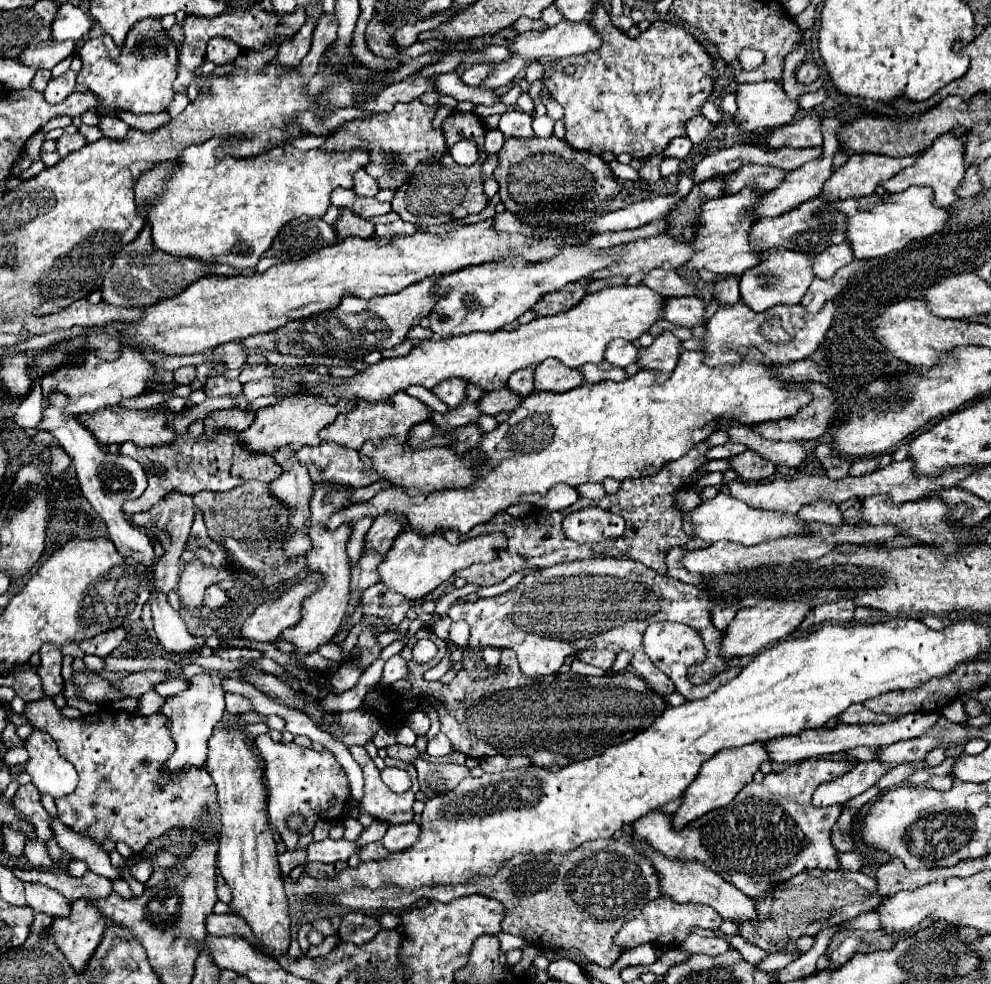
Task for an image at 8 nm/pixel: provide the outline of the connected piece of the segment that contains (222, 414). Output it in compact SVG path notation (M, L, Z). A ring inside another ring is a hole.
M222 409L222 411L212 411L204 419L204 431L214 431L214 429L234 429L234 431L244 431L252 421L254 421L254 411L248 409Z

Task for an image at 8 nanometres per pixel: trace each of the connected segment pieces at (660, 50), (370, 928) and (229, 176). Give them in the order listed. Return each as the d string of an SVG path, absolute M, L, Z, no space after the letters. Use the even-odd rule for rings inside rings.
M598 9L596 19L592 19L602 31L602 47L598 51L576 55L558 61L558 69L546 79L546 91L564 107L566 141L574 149L584 149L596 155L610 151L614 155L628 153L634 159L644 159L658 155L674 137L686 135L688 119L700 115L702 105L714 93L714 61L710 53L676 21L656 19L648 31L630 39L624 31L610 23L606 11ZM576 65L574 75L566 75L564 67Z
M351 912L344 915L338 929L338 937L350 943L366 943L382 929L378 917L364 915L364 913Z
M212 137L200 145L192 145L188 149L184 149L184 153L180 155L180 165L176 167L168 167L168 163L164 165L158 165L154 167L152 171L144 173L140 177L140 181L136 183L134 187L134 193L136 193L136 203L142 207L142 205L150 205L150 211L148 211L148 223L152 225L152 239L154 239L154 247L156 249L162 249L166 253L172 253L176 257L198 257L202 261L210 261L210 263L226 263L226 265L232 265L232 267L256 267L256 263L260 261L260 257L264 255L264 251L270 249L272 241L276 239L276 235L280 233L280 229L292 221L292 219L298 219L302 215L308 215L308 217L324 217L324 213L328 211L330 207L330 193L336 189L336 187L352 187L352 175L366 167L370 161L370 155L366 151L366 145L362 141L362 147L354 149L354 151L336 151L336 153L324 153L322 149L312 149L308 151L302 159L296 159L294 153L292 153L292 159L288 159L288 143L286 145L280 145L280 147L274 147L270 149L268 153L264 155L254 155L254 157L232 157L230 153L226 153L224 149L224 139L218 139L218 137Z

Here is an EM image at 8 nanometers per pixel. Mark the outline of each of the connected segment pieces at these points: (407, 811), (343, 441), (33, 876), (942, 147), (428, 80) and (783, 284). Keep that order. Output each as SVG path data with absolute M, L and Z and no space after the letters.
M350 747L350 753L352 753L354 761L362 767L364 781L366 781L364 797L360 801L360 811L366 811L374 819L380 819L386 823L410 823L414 817L414 811L412 811L414 795L418 793L418 781L416 781L414 765L394 763L394 767L404 769L412 779L412 787L406 793L398 795L382 783L380 771L374 765L374 761L368 757L364 747Z
M400 391L400 393L394 393L388 401L378 401L378 403L358 401L354 409L338 415L332 425L324 427L320 431L320 439L322 441L336 441L344 447L360 451L360 445L364 445L364 441L372 441L374 445L380 445L384 437L408 437L410 427L420 421L426 421L430 415L432 415L432 409L426 403Z
M14 869L14 875L22 881L44 883L44 885L60 891L68 901L98 897L98 895L108 897L114 891L110 879L104 879L92 871L88 871L80 879L68 877L64 873L50 873L50 871L38 871L38 869Z
M948 131L946 135L940 135L926 151L922 151L920 159L914 165L896 173L890 181L884 181L882 187L888 193L900 193L902 189L908 189L912 185L932 187L934 189L934 205L938 205L938 207L952 205L952 201L958 201L956 189L958 189L960 181L964 179L964 171L966 171L966 139L968 139L968 135L970 135L970 131L964 131L964 133Z
M406 77L400 83L388 85L384 89L380 89L378 97L368 99L366 103L360 105L360 109L368 109L374 113L384 113L390 111L394 103L410 103L412 99L422 97L422 93L426 91L434 91L436 89L436 81L432 77Z
M776 247L776 249L770 249L768 255L764 255L760 265L748 269L748 273L742 273L740 299L756 313L766 311L772 305L796 305L802 301L814 277L816 275L812 273L812 255Z

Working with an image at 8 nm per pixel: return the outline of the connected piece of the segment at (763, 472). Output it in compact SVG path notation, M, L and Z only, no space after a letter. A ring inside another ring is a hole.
M744 451L732 457L730 463L732 463L732 469L746 481L760 481L774 475L776 471L776 465L772 465L772 461L764 461L758 457L758 453L752 453L752 451Z

